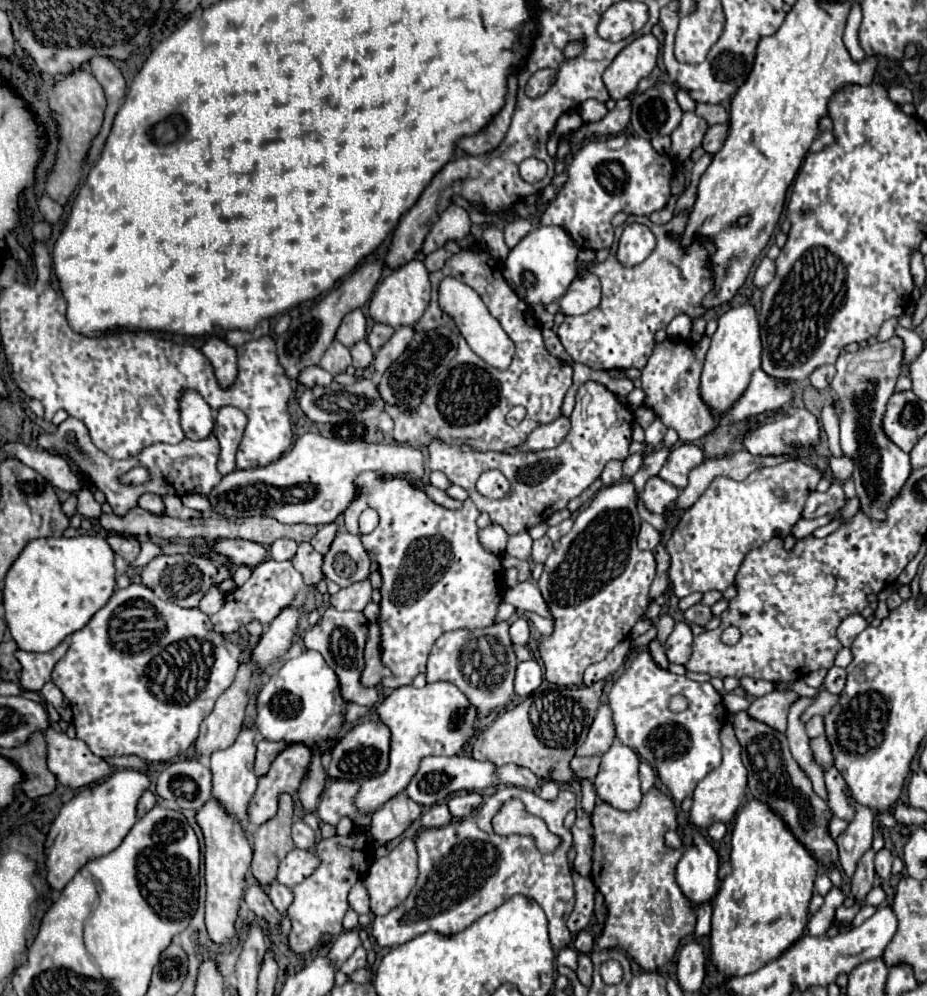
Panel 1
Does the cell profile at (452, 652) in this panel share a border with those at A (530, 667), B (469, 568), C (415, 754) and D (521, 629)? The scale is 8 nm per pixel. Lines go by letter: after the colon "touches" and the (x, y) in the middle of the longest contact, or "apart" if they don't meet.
A: touches (514, 678)
B: touches (452, 631)
C: touches (462, 691)
D: touches (508, 632)

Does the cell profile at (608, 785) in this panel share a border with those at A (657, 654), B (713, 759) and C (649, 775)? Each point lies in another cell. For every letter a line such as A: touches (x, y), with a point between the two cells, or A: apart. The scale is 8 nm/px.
A: apart
B: touches (629, 747)
C: touches (639, 777)

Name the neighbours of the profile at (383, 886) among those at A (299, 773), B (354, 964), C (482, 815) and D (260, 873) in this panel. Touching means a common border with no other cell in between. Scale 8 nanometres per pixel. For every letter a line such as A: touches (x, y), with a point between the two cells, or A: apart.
A: apart
B: apart
C: touches (412, 888)
D: apart

